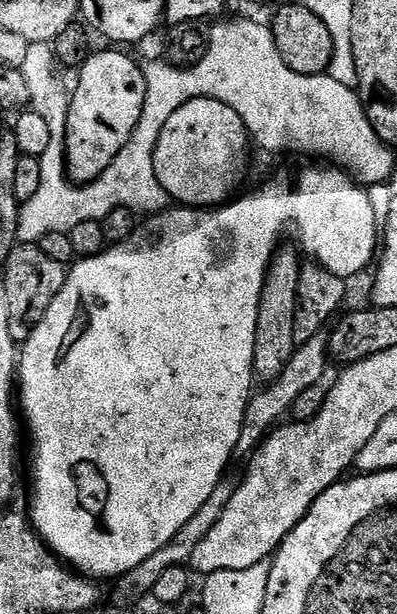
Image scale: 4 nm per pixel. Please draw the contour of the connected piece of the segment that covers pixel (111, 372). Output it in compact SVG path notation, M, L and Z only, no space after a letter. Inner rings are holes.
M325 164L325 165L329 165L329 166L311 166L311 167L309 167L309 168L308 168L308 170L307 170L307 171L305 171L305 172L304 172L304 174L303 174L303 175L301 175L301 176L300 176L300 178L299 178L299 183L297 183L297 184L296 184L296 186L295 186L295 190L290 190L290 188L289 188L289 187L287 187L287 186L286 186L286 184L285 184L285 183L283 183L283 182L271 182L271 183L269 183L269 184L268 184L268 186L263 186L263 187L261 187L261 188L260 188L260 190L259 190L259 191L257 191L257 192L256 192L256 194L247 194L247 195L245 195L245 196L244 196L244 198L239 198L239 197L236 197L236 198L235 198L235 199L234 199L234 200L232 200L232 201L230 201L230 202L228 202L228 203L226 203L226 204L224 204L224 205L221 205L221 206L216 206L216 207L214 207L214 208L175 208L175 209L179 209L179 210L174 210L174 208L168 208L168 209L166 209L166 210L164 210L164 211L162 211L162 212L160 212L160 213L158 213L158 214L156 214L156 215L154 215L154 216L151 216L151 217L148 217L148 218L147 218L147 219L146 219L146 221L144 221L144 222L147 222L147 223L145 223L145 224L144 224L144 226L143 226L143 223L142 223L142 225L140 225L140 226L139 226L139 227L138 227L138 229L136 229L136 231L135 231L135 233L133 233L133 234L131 234L131 235L130 235L130 236L128 236L128 237L127 237L127 238L126 238L126 240L125 240L125 241L124 241L124 242L117 242L117 243L114 243L114 244L111 244L111 245L108 245L108 247L107 247L107 249L106 249L106 250L104 250L104 251L103 251L103 253L102 253L102 254L98 254L98 255L97 255L97 256L93 256L93 257L92 257L92 258L85 258L85 259L82 259L82 260L79 260L79 261L76 261L76 262L75 262L75 263L74 263L74 265L72 265L72 266L71 266L71 267L70 267L70 269L68 269L68 272L67 272L67 279L66 279L66 280L65 280L65 284L64 284L64 285L63 285L63 287L62 287L62 288L61 288L61 292L57 292L57 300L53 300L53 304L49 304L49 312L45 312L45 316L44 316L44 317L43 317L43 319L42 319L42 320L41 320L41 324L37 324L37 328L33 328L33 332L32 332L32 333L31 333L31 335L30 335L30 336L29 336L29 340L28 340L28 341L27 341L27 342L24 342L24 343L22 343L22 346L21 346L21 353L20 353L20 354L19 354L19 355L18 355L18 358L17 358L17 382L18 382L18 385L19 385L19 382L20 382L20 384L21 384L21 385L23 385L23 410L24 410L24 412L25 412L25 413L27 413L27 422L28 422L28 424L29 424L29 425L31 425L31 446L32 446L32 448L33 448L33 449L35 449L35 487L33 487L33 488L32 488L32 490L31 490L31 510L30 510L30 509L29 509L29 521L30 521L30 523L31 523L31 525L32 525L32 526L34 526L34 528L35 528L35 532L36 532L36 534L38 534L38 535L39 535L39 537L40 537L40 538L42 538L42 539L43 539L43 545L44 545L44 546L48 546L48 547L49 547L49 548L50 548L50 549L51 549L51 550L52 550L52 552L54 552L54 553L55 553L55 554L56 554L56 556L57 556L57 557L59 557L59 558L62 558L62 559L63 559L63 561L64 561L64 562L66 562L66 563L67 563L67 565L68 565L68 566L70 566L70 567L72 567L72 568L74 568L74 569L76 569L76 570L78 570L78 571L79 571L79 573L81 573L81 574L85 574L85 575L87 575L87 577L88 577L88 578L93 578L93 579L96 579L96 580L104 580L104 579L103 579L103 578L111 578L111 580L115 580L115 579L118 579L118 578L119 578L119 577L120 577L120 575L122 575L122 574L125 574L125 573L127 573L127 572L129 572L129 571L130 571L130 570L131 570L131 569L133 569L133 568L136 568L136 567L137 567L137 565L139 565L139 564L141 564L141 562L142 562L142 561L143 561L143 560L147 560L147 559L148 559L148 558L149 558L149 556L153 556L153 552L157 552L157 551L158 551L158 550L160 550L160 549L161 549L161 548L165 548L165 544L169 544L169 540L173 540L173 536L177 536L177 532L181 532L181 528L185 528L185 524L189 524L189 519L190 519L190 518L192 518L192 517L193 517L193 516L194 516L194 514L196 514L196 513L197 513L197 511L199 511L199 510L200 510L200 509L201 509L201 504L205 504L205 500L209 500L209 496L213 496L213 488L217 488L217 484L218 484L218 483L219 483L219 481L220 481L220 480L221 480L221 479L222 479L222 478L224 478L224 476L225 476L225 475L226 475L226 474L227 474L227 473L228 473L228 470L227 470L227 465L229 465L229 464L230 464L230 462L233 462L233 455L234 455L234 453L235 453L235 449L236 449L236 448L237 448L237 440L238 440L238 439L239 439L239 437L240 437L240 436L241 436L241 428L242 428L242 427L243 427L243 417L244 417L244 416L245 416L245 412L246 412L246 411L247 411L247 403L248 403L248 402L250 402L250 401L251 401L251 399L252 399L252 397L253 397L253 389L252 389L252 390L251 390L251 382L252 382L252 383L253 383L253 344L254 344L254 343L255 343L255 333L256 333L256 332L257 332L257 312L258 312L258 311L259 311L259 301L260 301L260 300L261 300L261 288L262 288L262 287L263 287L263 281L264 281L264 280L265 280L265 276L266 276L266 275L267 275L267 269L268 269L268 268L269 268L269 264L270 264L270 263L271 263L271 257L273 257L273 255L274 255L274 254L275 254L275 251L276 251L276 249L277 249L277 247L278 247L278 246L279 246L279 245L280 245L280 243L282 243L282 242L279 242L279 241L281 241L281 240L282 240L282 238L283 238L283 233L285 233L285 232L286 232L286 230L292 230L292 232L293 232L293 233L295 233L295 238L296 238L296 240L297 240L297 241L299 241L299 243L297 243L297 246L298 246L298 249L299 249L299 250L300 250L300 251L302 251L302 253L303 253L303 254L304 254L304 255L306 255L306 257L307 257L307 254L308 254L308 256L309 256L309 257L311 257L311 258L308 258L308 259L311 259L311 260L317 260L317 262L318 262L318 265L320 265L320 266L323 266L323 267L325 267L325 269L327 269L327 270L328 270L328 271L329 271L329 272L333 272L333 273L334 273L334 274L335 274L335 275L336 275L336 276L338 276L338 277L339 277L339 278L341 278L341 279L344 279L344 280L351 280L351 277L353 277L353 276L354 276L354 274L359 274L359 273L361 273L361 272L362 272L362 270L363 270L363 269L365 269L365 268L366 268L366 266L367 266L367 265L369 265L369 264L370 264L370 262L371 262L371 257L373 257L373 258L372 258L372 262L373 262L373 259L374 259L374 258L375 258L375 257L376 257L376 254L377 254L377 243L378 243L378 242L379 242L379 241L380 241L380 238L381 238L381 230L380 230L380 227L378 227L378 226L376 226L376 224L375 224L375 218L374 218L374 214L373 214L373 207L372 207L372 205L371 205L371 204L370 204L370 200L369 200L369 198L368 198L368 196L367 196L367 190L366 190L366 189L364 189L364 187L362 187L362 186L360 186L360 185L358 185L358 184L357 184L357 183L356 183L356 181L355 181L355 179L354 179L354 178L352 178L352 177L351 177L351 175L350 175L350 174L348 174L348 173L347 173L347 171L346 171L346 170L344 170L344 169L342 169L342 168L336 168L336 167L335 167L335 166L334 166L334 165L331 165L331 164Z

